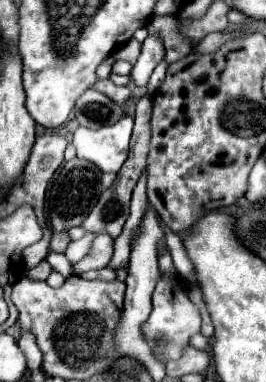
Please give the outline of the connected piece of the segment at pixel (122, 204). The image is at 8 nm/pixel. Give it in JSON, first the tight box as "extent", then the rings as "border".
{"extent":[82,95,152,237],"border":[[[144,95],[138,105],[136,105],[136,117],[134,117],[134,131],[132,131],[132,141],[130,141],[130,155],[126,159],[126,163],[122,165],[122,169],[118,171],[118,177],[114,181],[114,185],[110,189],[104,189],[100,195],[100,201],[94,205],[92,213],[88,213],[88,217],[84,219],[82,227],[88,233],[108,233],[110,237],[118,237],[122,231],[122,225],[126,223],[128,215],[130,215],[130,197],[132,197],[132,189],[136,187],[138,177],[142,175],[142,171],[146,169],[146,159],[148,159],[148,151],[150,151],[150,137],[152,137],[152,129],[150,129],[150,115],[152,115],[152,95]]]}

